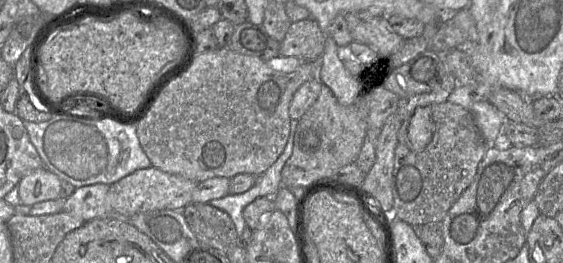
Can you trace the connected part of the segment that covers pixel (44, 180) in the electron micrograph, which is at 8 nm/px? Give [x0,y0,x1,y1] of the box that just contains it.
[17,168,61,205]

